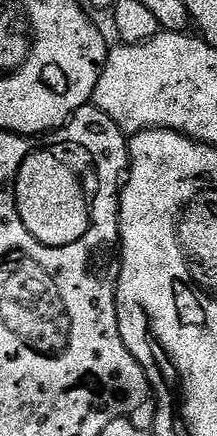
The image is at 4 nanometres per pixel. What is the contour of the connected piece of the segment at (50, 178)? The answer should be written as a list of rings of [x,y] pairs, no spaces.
[[[47,134],[47,142],[49,142],[49,156],[45,154],[45,144],[40,138],[34,139],[29,146],[29,158],[25,160],[23,172],[19,176],[19,202],[21,202],[21,212],[25,218],[25,226],[27,226],[27,234],[35,236],[35,244],[47,242],[47,244],[61,244],[61,242],[81,242],[81,238],[85,238],[97,218],[97,212],[87,204],[87,198],[81,196],[75,178],[69,174],[69,170],[65,170],[63,166],[59,166],[53,158],[51,158],[51,138]]]

